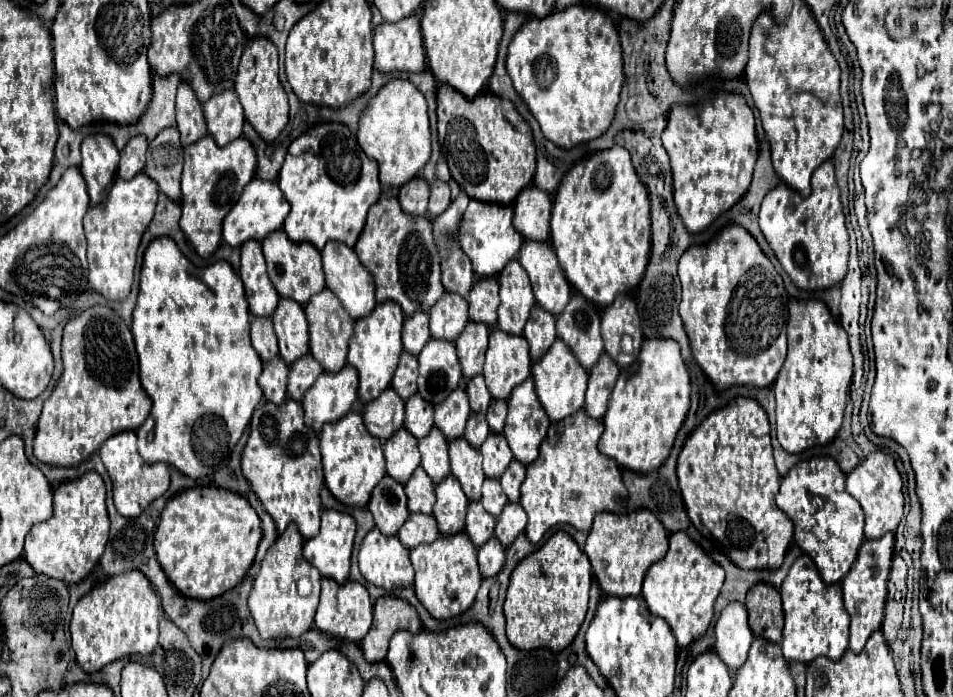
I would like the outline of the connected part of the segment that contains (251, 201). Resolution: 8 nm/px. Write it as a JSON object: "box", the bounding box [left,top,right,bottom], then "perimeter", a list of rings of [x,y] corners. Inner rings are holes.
{"box":[223,179,289,247],"perimeter":[[[253,179],[245,187],[241,199],[235,203],[235,207],[229,211],[229,215],[223,219],[223,241],[231,247],[241,247],[245,241],[251,241],[251,239],[261,241],[265,235],[283,227],[287,213],[289,213],[289,201],[281,193],[279,185]]]}

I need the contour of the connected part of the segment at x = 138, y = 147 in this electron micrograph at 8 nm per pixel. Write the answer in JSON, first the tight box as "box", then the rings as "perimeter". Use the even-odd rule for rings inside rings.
{"box":[119,135,147,179],"perimeter":[[[137,135],[125,145],[121,151],[121,163],[119,163],[119,177],[121,179],[133,179],[137,173],[145,167],[145,153],[147,153],[147,141],[145,137]]]}

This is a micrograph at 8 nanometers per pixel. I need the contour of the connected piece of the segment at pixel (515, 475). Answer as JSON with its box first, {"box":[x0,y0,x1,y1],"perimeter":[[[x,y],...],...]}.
{"box":[499,459,525,503],"perimeter":[[[517,459],[509,463],[509,469],[499,479],[503,485],[503,491],[511,503],[519,503],[519,487],[525,479],[525,465],[521,465]]]}

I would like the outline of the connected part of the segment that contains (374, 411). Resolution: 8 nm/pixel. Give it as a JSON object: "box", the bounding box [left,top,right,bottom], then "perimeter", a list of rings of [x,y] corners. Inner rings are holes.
{"box":[363,387,403,443],"perimeter":[[[389,387],[385,389],[377,401],[365,405],[363,421],[369,433],[381,443],[385,443],[391,435],[395,435],[403,427],[403,399]]]}

